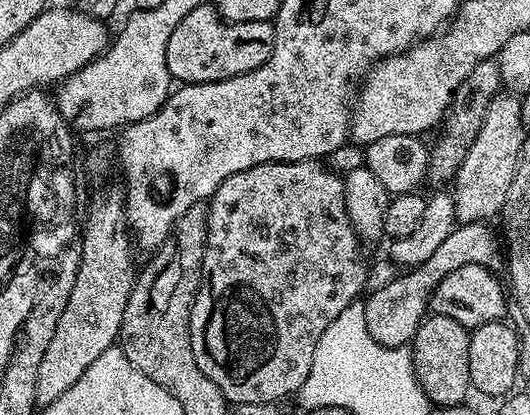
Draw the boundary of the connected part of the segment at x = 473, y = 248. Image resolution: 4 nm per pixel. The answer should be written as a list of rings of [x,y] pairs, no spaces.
[[[486,223],[458,225],[445,238],[445,241],[437,246],[432,257],[427,258],[426,262],[419,264],[418,267],[410,269],[408,272],[402,273],[401,275],[403,276],[389,281],[377,289],[371,296],[369,294],[363,304],[363,313],[365,314],[366,326],[369,327],[370,336],[373,340],[379,345],[389,346],[390,348],[406,347],[414,339],[416,331],[426,319],[431,294],[436,288],[437,283],[441,282],[441,279],[445,278],[446,275],[459,270],[461,266],[467,264],[481,265],[494,272],[500,271],[504,265],[505,256],[498,235],[496,233],[494,235],[490,228],[491,226]]]

